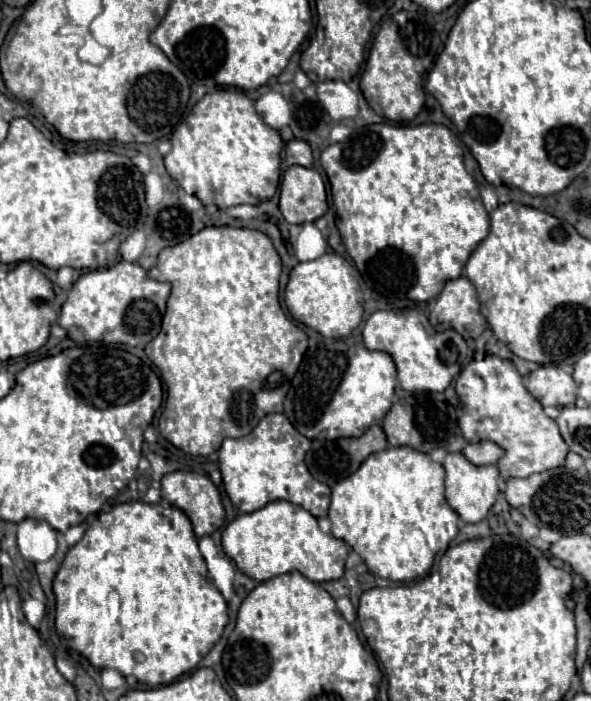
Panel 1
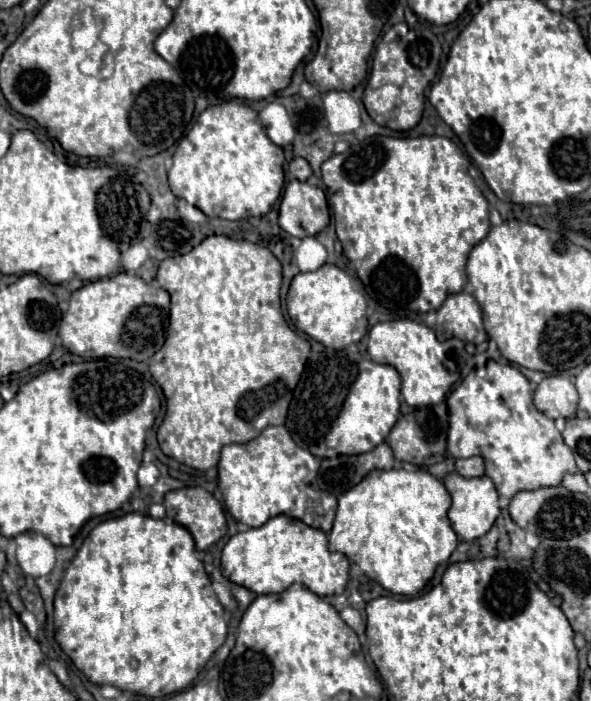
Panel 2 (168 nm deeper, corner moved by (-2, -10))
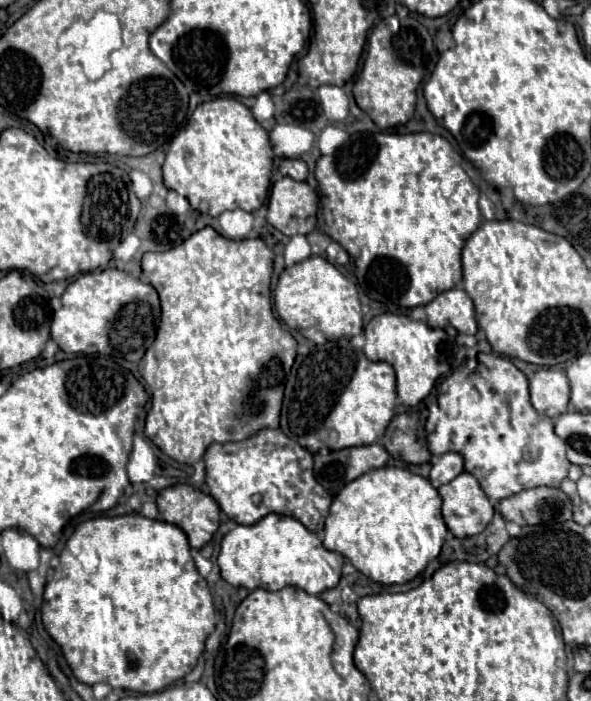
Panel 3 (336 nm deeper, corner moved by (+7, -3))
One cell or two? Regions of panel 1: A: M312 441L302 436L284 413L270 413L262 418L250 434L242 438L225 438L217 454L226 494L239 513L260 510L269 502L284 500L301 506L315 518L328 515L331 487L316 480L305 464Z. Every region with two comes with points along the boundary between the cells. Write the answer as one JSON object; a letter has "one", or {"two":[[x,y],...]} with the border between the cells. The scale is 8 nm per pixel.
{"A":"one"}

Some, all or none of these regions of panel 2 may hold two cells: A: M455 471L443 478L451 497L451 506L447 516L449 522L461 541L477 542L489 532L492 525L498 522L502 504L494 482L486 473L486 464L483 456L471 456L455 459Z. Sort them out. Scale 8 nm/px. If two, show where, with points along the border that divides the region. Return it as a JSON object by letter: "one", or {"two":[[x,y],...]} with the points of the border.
{"A":{"two":[[455,471],[466,477],[484,475]]}}

